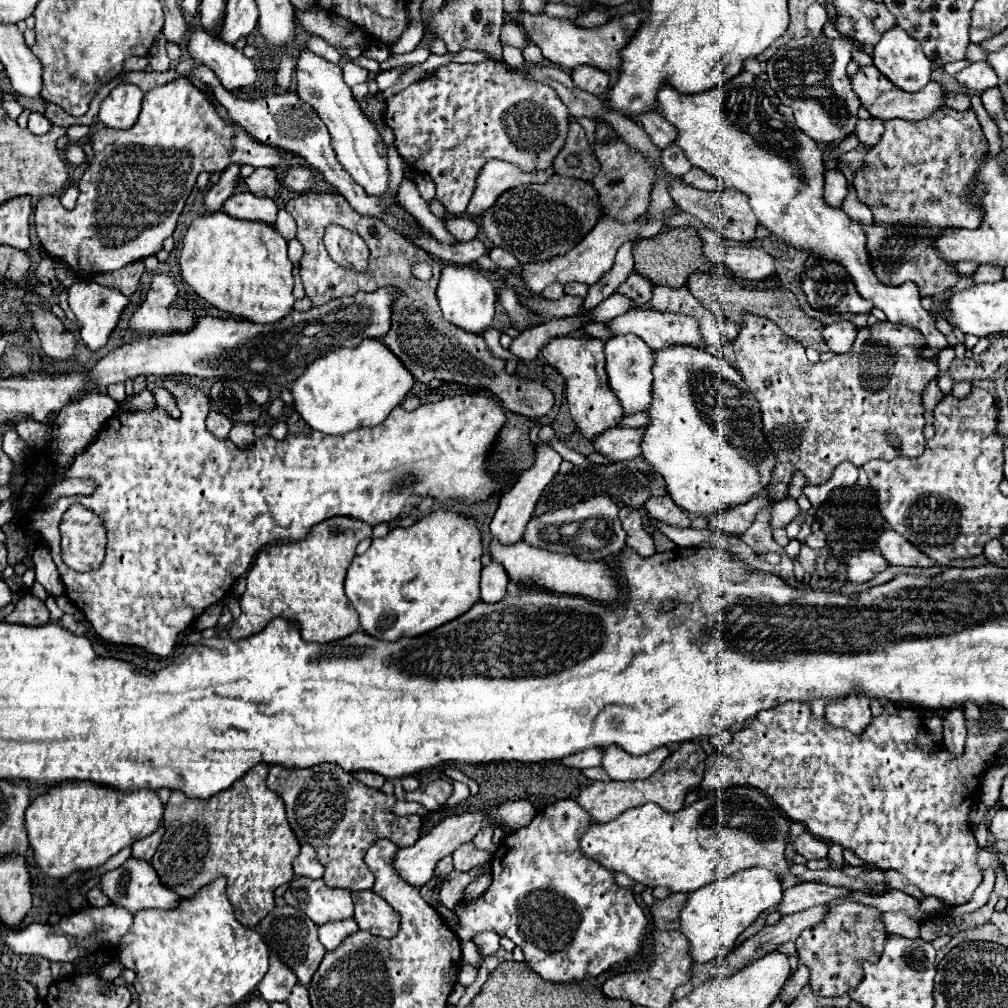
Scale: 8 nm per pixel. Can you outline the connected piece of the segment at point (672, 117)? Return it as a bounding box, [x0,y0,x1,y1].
[658,71,948,357]

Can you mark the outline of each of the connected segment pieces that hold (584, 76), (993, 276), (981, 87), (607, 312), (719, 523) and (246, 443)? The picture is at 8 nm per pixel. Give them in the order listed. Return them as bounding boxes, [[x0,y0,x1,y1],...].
[[572,67,610,97],[972,265,1004,283],[954,61,998,93],[588,293,632,323],[708,497,768,537],[230,423,254,449]]

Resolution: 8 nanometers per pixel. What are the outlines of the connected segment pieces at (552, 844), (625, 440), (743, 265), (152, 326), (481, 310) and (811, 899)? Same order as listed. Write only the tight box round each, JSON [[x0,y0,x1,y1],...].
[[454,799,648,983],[594,427,644,461],[723,247,774,283],[130,275,196,335],[436,265,496,335],[780,883,816,915]]

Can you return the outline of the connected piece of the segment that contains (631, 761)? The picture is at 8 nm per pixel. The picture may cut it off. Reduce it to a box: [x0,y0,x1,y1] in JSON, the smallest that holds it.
[602,745,670,779]

